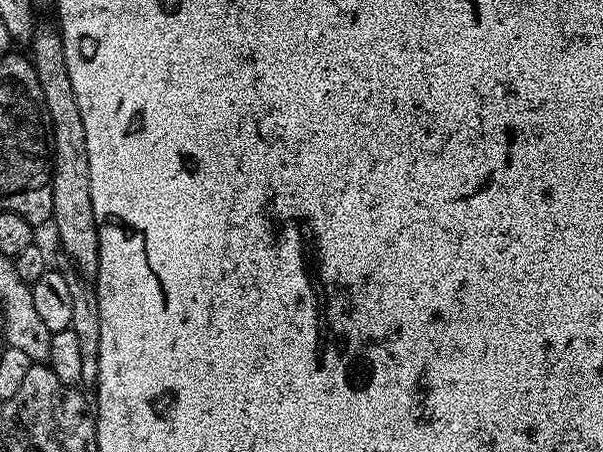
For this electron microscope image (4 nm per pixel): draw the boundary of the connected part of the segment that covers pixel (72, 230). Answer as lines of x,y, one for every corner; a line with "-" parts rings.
36,27
29,45
29,59
35,68
41,94
45,94
49,121
53,186
51,220
55,224
55,232
59,235
59,244
64,254
71,259
68,261
84,277
93,278
99,269
99,239
93,218
93,197
89,194
89,150
85,146
85,125
81,122
81,110
77,110
73,82
69,82
69,70
65,66
63,37
54,27

